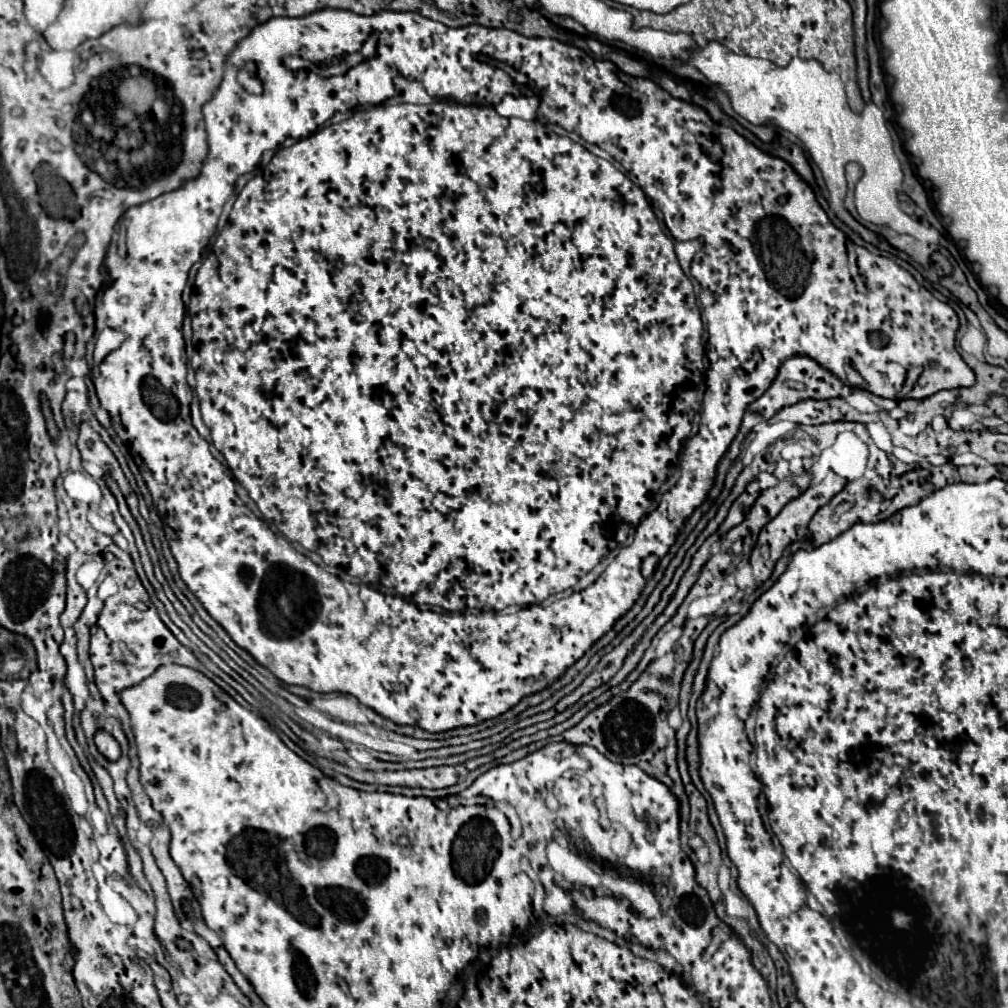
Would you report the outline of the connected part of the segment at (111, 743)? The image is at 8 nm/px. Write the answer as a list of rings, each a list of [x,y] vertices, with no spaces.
[[[99,729],[95,733],[95,745],[107,757],[107,761],[117,761],[121,757],[121,747],[119,747],[117,739],[105,729]]]

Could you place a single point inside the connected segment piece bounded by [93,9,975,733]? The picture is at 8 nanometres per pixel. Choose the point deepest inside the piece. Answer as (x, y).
(436, 348)

